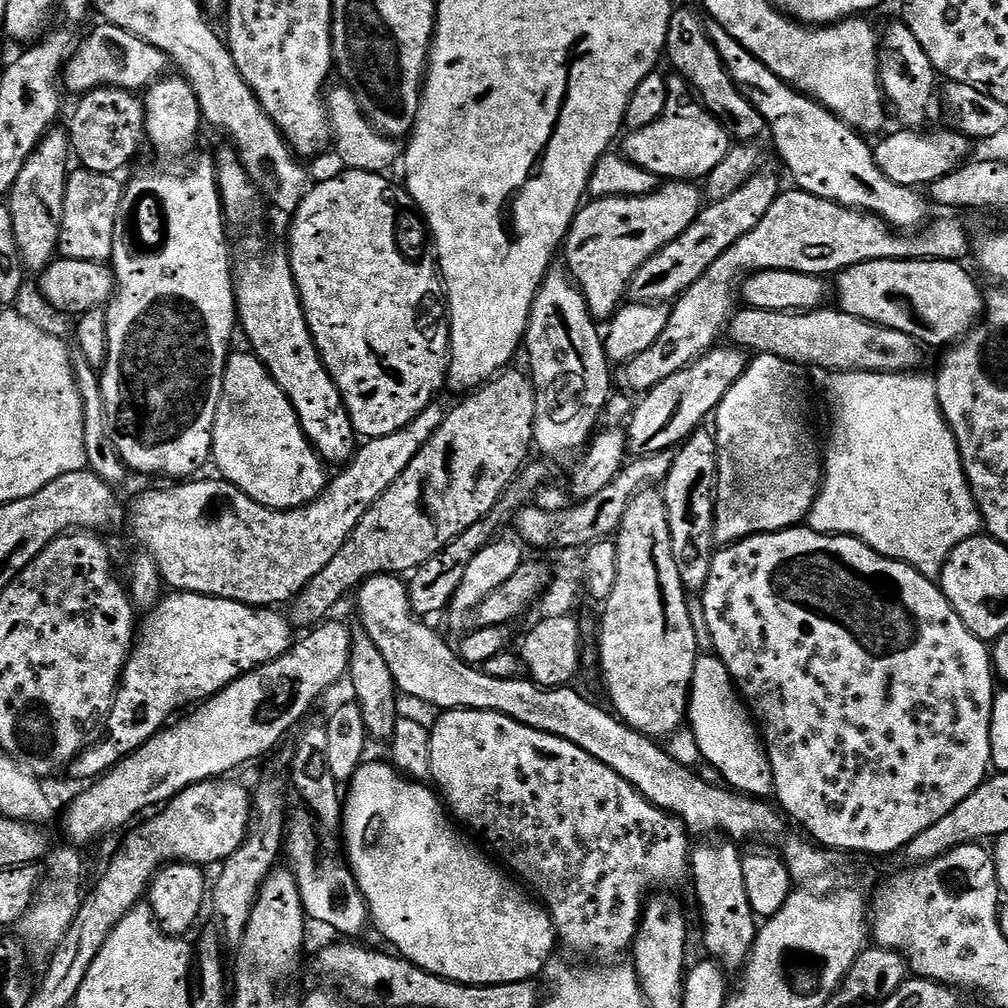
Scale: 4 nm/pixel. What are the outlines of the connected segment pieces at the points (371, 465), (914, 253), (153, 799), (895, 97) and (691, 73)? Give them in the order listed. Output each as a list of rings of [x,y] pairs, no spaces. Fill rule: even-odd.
[[[429,404],[426,411],[397,433],[365,439],[357,447],[350,463],[341,471],[345,472],[341,476],[333,475],[321,496],[309,504],[303,504],[301,508],[273,510],[254,502],[245,492],[223,478],[192,478],[177,483],[177,488],[160,488],[157,492],[142,493],[133,502],[132,513],[128,516],[132,532],[137,542],[144,547],[141,549],[158,566],[160,579],[169,589],[220,596],[224,600],[236,600],[240,604],[253,606],[287,605],[326,567],[330,558],[342,550],[354,526],[362,522],[362,514],[366,514],[366,510],[370,510],[370,506],[374,506],[374,502],[378,502],[378,498],[390,490],[402,470],[410,466],[422,446],[437,432],[438,426],[447,416],[445,408],[439,404]]]
[[[781,191],[780,195],[776,197],[774,206],[770,206],[770,210],[766,210],[762,222],[758,222],[758,226],[754,226],[754,230],[750,230],[750,234],[742,234],[742,238],[738,238],[738,242],[734,242],[734,246],[730,246],[730,250],[723,252],[708,267],[706,274],[702,274],[702,278],[698,278],[698,282],[694,282],[694,286],[690,286],[688,291],[675,301],[666,322],[666,330],[662,330],[662,334],[658,334],[658,342],[654,342],[654,346],[642,350],[642,354],[638,354],[623,365],[626,387],[633,388],[636,394],[648,392],[654,386],[658,386],[658,382],[670,378],[670,374],[682,370],[709,351],[717,343],[716,335],[719,332],[721,335],[725,331],[726,325],[733,315],[732,287],[735,286],[736,279],[738,279],[738,284],[745,274],[785,268],[791,272],[801,272],[824,278],[827,277],[827,272],[839,274],[849,268],[851,264],[861,264],[871,260],[955,260],[960,262],[965,259],[963,256],[967,252],[969,255],[968,232],[960,220],[934,221],[935,219],[933,219],[931,221],[931,224],[933,223],[932,229],[925,236],[901,234],[891,224],[886,223],[882,217],[874,216],[871,212],[843,208],[840,204],[812,196],[808,192],[791,191]]]
[[[321,623],[295,641],[286,654],[268,664],[262,664],[253,672],[240,676],[232,684],[228,684],[209,700],[203,701],[195,709],[196,716],[188,716],[185,720],[177,719],[171,726],[165,727],[147,740],[132,753],[125,756],[109,772],[104,773],[95,782],[89,783],[85,792],[80,792],[72,800],[72,805],[64,812],[64,832],[71,843],[76,846],[88,844],[115,828],[123,829],[132,821],[132,815],[148,808],[151,804],[163,805],[174,799],[179,792],[192,784],[200,784],[203,780],[214,780],[227,777],[235,768],[264,756],[308,711],[312,703],[327,688],[332,688],[340,679],[344,680],[349,671],[351,658],[351,634],[349,625]]]
[[[897,20],[882,36],[879,64],[880,87],[889,105],[894,106],[901,127],[922,130],[939,120],[944,107],[938,93],[938,73],[908,24]]]
[[[680,7],[673,11],[668,27],[666,60],[669,60],[700,91],[699,99],[703,107],[707,108],[737,141],[755,141],[757,139],[755,136],[760,131],[765,131],[764,116],[758,114],[758,110],[744,97],[725,70],[724,59],[718,54],[714,42],[708,37],[705,21],[700,21],[701,13],[697,12],[692,8]]]

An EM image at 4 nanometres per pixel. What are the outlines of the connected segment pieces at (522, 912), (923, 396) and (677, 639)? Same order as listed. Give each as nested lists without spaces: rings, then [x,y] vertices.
[[[365,762],[352,775],[346,788],[346,795],[343,797],[342,828],[344,827],[344,848],[348,851],[346,863],[354,874],[357,886],[362,890],[364,901],[368,904],[371,923],[373,925],[376,923],[377,930],[397,948],[393,949],[403,959],[417,964],[419,968],[430,974],[453,980],[459,984],[509,984],[539,977],[539,972],[541,975],[553,959],[552,951],[558,948],[556,928],[552,924],[552,917],[548,915],[548,909],[537,903],[519,883],[508,885],[507,878],[463,836],[465,833],[454,823],[453,817],[446,811],[441,797],[431,787],[428,789],[426,785],[419,784],[414,779],[401,774],[391,763],[371,764],[371,762]]]
[[[919,371],[911,372],[841,372],[835,378],[836,385],[832,388],[832,396],[836,399],[836,420],[840,423],[840,441],[826,448],[826,463],[822,468],[820,494],[812,504],[808,514],[807,527],[814,532],[826,532],[841,536],[855,536],[864,544],[868,544],[879,554],[891,560],[901,560],[914,570],[929,578],[939,577],[950,554],[970,537],[977,535],[982,528],[980,508],[968,484],[964,473],[964,459],[960,457],[960,447],[952,427],[948,425],[940,403],[936,397],[936,382],[931,375],[919,376]]]
[[[663,491],[639,492],[628,503],[614,545],[617,548],[617,580],[613,583],[613,592],[603,601],[604,621],[600,624],[600,666],[604,670],[604,684],[608,687],[607,703],[611,711],[635,732],[653,738],[668,738],[682,728],[688,715],[688,692],[692,688],[698,645],[687,609],[690,596],[679,577],[671,549],[670,522]]]

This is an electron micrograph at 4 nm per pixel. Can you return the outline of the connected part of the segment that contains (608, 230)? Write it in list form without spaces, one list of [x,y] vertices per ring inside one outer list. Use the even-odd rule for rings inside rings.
[[[664,182],[661,183],[660,187],[657,188],[655,192],[651,192],[645,196],[607,196],[601,200],[593,199],[591,202],[588,202],[592,204],[585,203],[583,207],[581,207],[580,211],[577,212],[576,217],[572,219],[572,225],[570,226],[568,235],[562,245],[562,260],[564,256],[565,262],[568,263],[568,265],[566,265],[568,275],[576,281],[580,289],[580,293],[582,293],[586,298],[588,308],[597,321],[611,321],[612,317],[616,314],[616,309],[625,303],[628,283],[632,281],[636,271],[638,271],[638,269],[642,267],[642,265],[647,262],[654,253],[662,251],[667,244],[677,240],[685,230],[690,227],[694,221],[696,221],[697,216],[699,216],[702,211],[702,203],[700,204],[700,196],[702,200],[702,192],[701,189],[699,192],[696,188],[699,187],[692,182]]]

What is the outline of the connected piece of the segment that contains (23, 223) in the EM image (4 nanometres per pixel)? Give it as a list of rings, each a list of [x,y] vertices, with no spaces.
[[[53,127],[40,139],[40,144],[32,151],[30,158],[26,158],[22,174],[18,174],[11,192],[6,197],[8,212],[12,216],[14,226],[16,249],[21,265],[29,273],[43,272],[52,263],[60,247],[62,210],[70,171],[68,160],[70,161],[68,133],[63,127]]]

